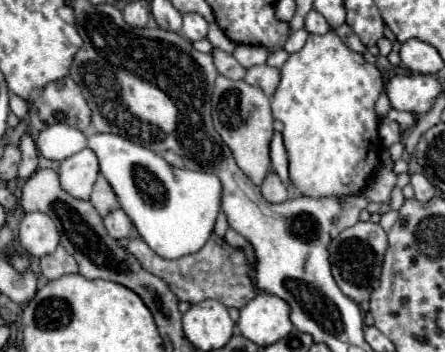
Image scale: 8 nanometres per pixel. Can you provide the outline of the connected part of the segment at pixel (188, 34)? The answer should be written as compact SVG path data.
M184 13L184 27L182 35L190 41L200 41L208 33L208 21L200 13Z

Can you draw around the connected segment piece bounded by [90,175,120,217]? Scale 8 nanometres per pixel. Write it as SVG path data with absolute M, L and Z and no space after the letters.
M102 175L98 177L98 181L96 181L96 185L94 185L90 203L96 207L96 211L98 211L102 217L106 217L106 213L110 213L110 211L114 211L114 209L120 207L114 189L110 189L110 183L108 183Z

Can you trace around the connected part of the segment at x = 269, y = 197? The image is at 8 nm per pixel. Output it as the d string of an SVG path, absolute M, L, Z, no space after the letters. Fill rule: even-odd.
M270 171L264 179L264 183L260 185L260 193L268 203L284 203L288 199L288 187L282 185L280 177Z

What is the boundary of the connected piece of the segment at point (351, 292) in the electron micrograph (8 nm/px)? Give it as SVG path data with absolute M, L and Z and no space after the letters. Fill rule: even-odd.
M358 221L354 227L344 229L336 239L332 239L328 247L332 275L344 295L354 299L356 303L370 299L370 293L378 287L378 281L380 281L386 247L388 247L386 231L380 227L380 223L372 223L372 221Z

